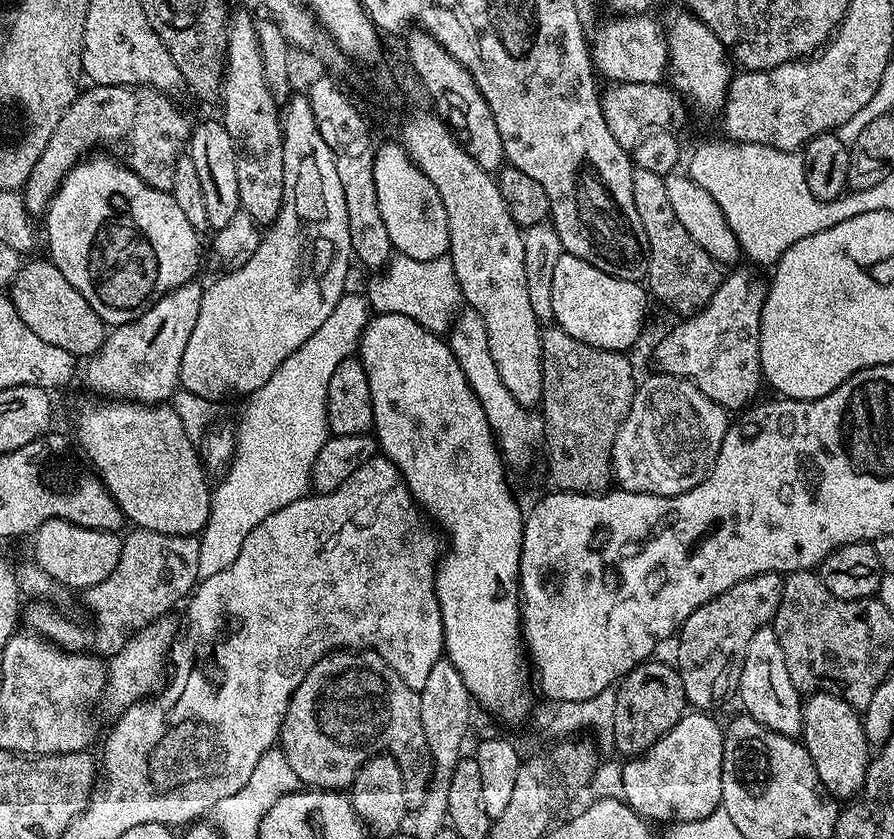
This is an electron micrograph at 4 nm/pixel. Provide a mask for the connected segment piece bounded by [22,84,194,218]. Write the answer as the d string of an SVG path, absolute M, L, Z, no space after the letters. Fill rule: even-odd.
M98 84L88 86L85 92L83 89L77 94L72 105L66 110L66 114L62 114L62 122L58 122L58 130L54 130L50 142L46 142L46 150L42 150L42 158L38 158L34 170L30 170L30 178L24 183L22 189L24 204L33 217L40 218L47 213L48 204L54 198L66 174L75 164L85 159L86 153L92 150L87 148L92 148L95 144L105 144L106 147L113 148L108 150L122 158L123 163L128 165L128 169L138 174L138 178L145 180L154 190L171 192L174 186L174 166L191 141L194 127L193 121L188 121L187 114L172 99L173 97L167 92L159 92L154 87L135 84L115 84L114 86Z

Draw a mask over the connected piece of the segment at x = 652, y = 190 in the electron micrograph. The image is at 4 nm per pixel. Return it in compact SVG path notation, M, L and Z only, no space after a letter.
M636 168L632 174L632 181L634 182L634 210L638 210L638 218L642 218L642 226L646 230L646 242L648 243L647 291L653 297L656 295L662 303L673 308L674 311L684 312L680 314L699 312L710 302L714 290L720 285L721 265L712 260L710 254L702 250L702 246L694 242L689 231L675 217L674 210L670 206L669 195L666 194L664 177L654 174L651 170Z

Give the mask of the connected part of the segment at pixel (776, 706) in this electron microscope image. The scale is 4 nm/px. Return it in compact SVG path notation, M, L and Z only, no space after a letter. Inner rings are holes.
M765 626L750 638L750 646L746 646L746 662L742 666L738 697L744 703L743 711L753 716L758 722L762 722L770 730L778 734L799 737L804 731L804 706L802 693L794 686L790 678L790 670L786 670L786 654L782 654L782 642L778 642L778 634L775 627Z

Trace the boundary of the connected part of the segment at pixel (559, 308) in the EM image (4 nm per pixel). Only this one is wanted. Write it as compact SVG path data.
M564 251L558 258L558 267L554 269L554 321L562 330L566 330L566 334L570 334L570 338L578 338L595 348L627 353L628 347L640 336L644 311L648 308L647 299L649 297L643 283L614 278L614 274L606 274L590 266L590 262L571 256L569 252Z

